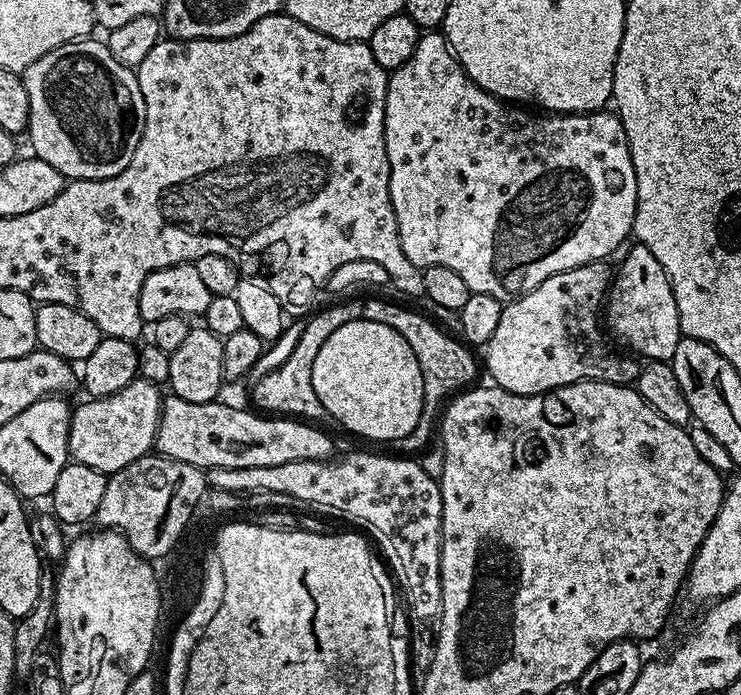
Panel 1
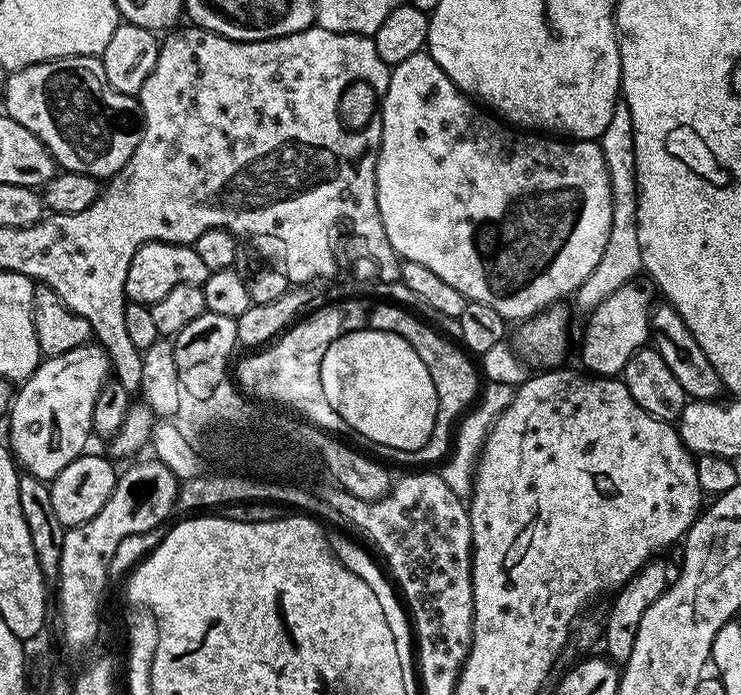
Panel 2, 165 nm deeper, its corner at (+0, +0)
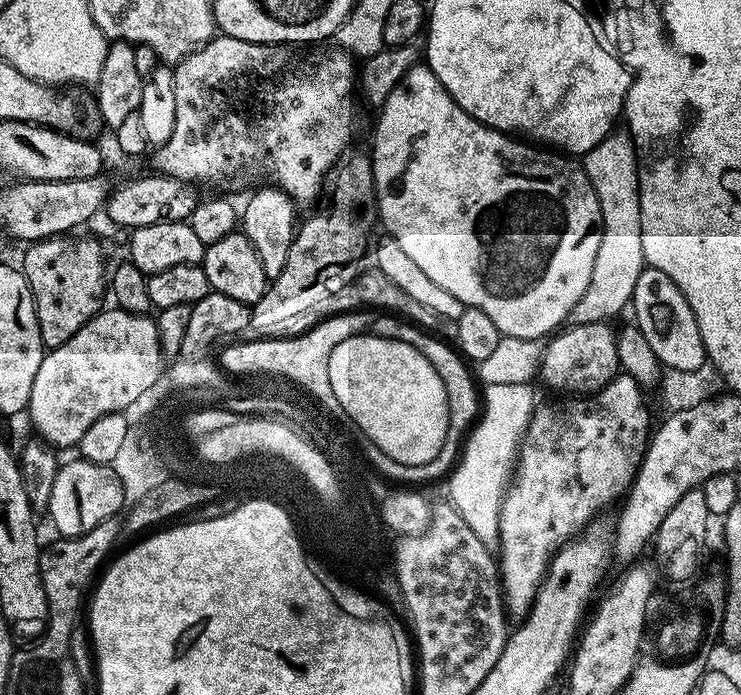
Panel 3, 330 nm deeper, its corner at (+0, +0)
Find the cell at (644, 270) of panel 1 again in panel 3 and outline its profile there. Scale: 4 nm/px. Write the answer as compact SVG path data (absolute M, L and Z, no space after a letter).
M608 322L572 324L557 331L547 341L540 360L539 379L544 379L556 394L595 394L605 388L620 372L616 332L612 327Z

